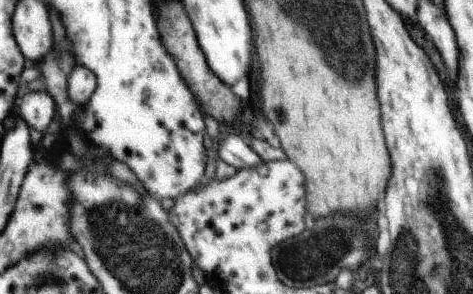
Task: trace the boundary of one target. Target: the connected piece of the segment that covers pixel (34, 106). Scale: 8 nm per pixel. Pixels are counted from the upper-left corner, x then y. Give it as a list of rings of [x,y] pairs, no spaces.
[[[47,90],[28,91],[18,99],[19,115],[32,128],[44,133],[46,127],[58,119],[57,103]]]

